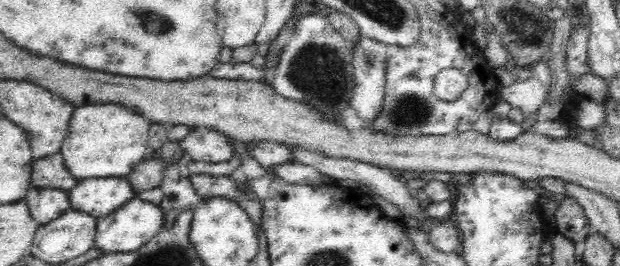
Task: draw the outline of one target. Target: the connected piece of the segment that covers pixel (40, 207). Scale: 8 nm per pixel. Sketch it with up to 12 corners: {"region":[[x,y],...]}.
{"region":[[34,188],[25,196],[41,226],[68,211],[68,192]]}

